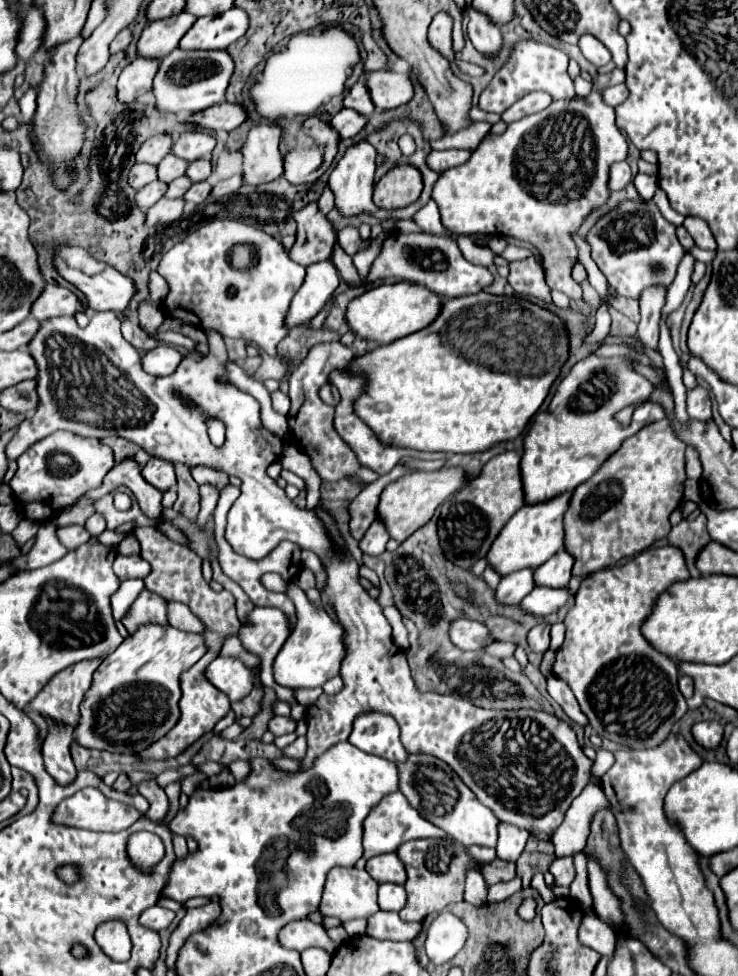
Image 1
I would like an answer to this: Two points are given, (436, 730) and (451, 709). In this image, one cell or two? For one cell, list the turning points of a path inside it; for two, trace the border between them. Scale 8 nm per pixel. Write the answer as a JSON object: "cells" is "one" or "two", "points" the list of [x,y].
{"cells":"one","points":[[448,722]]}

